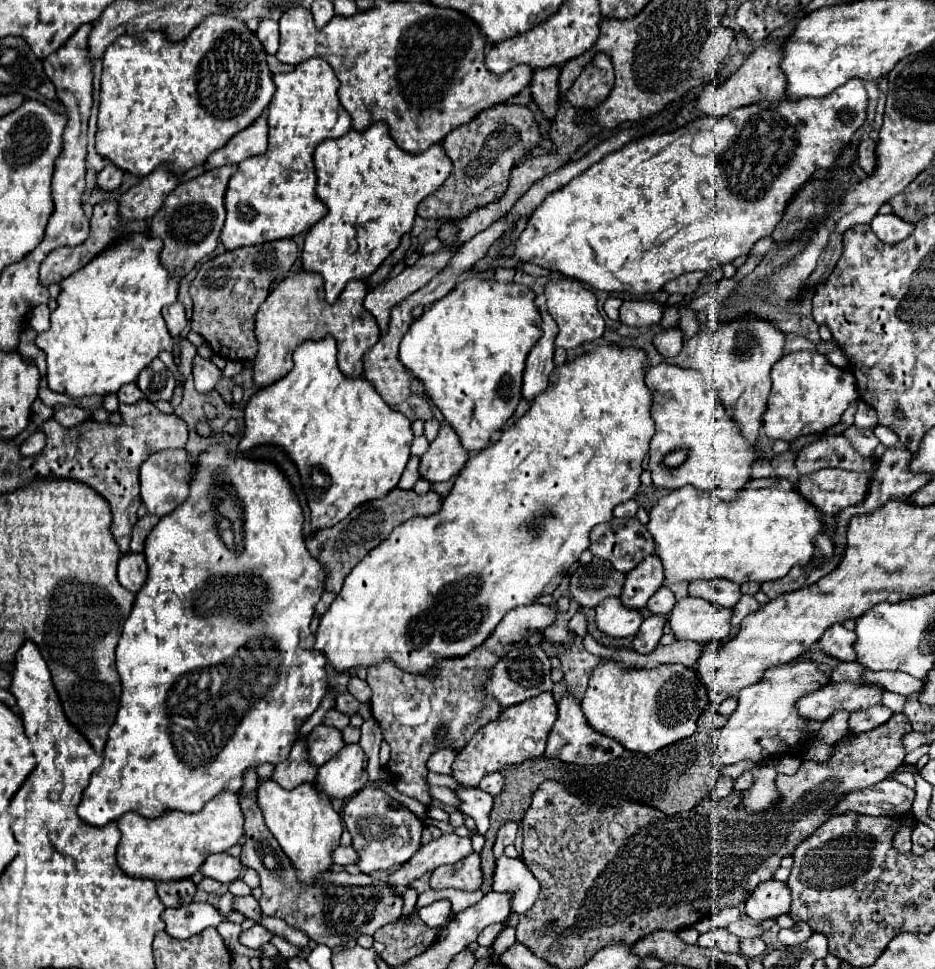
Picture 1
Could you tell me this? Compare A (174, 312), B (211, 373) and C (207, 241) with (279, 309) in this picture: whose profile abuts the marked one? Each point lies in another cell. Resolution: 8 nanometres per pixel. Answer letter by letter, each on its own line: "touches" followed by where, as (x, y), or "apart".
A: apart
B: apart
C: apart

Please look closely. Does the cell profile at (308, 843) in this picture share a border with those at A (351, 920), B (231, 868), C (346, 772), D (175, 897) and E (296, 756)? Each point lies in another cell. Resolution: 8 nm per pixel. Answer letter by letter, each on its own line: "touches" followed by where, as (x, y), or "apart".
A: touches (282, 848)
B: apart
C: touches (320, 791)
D: apart
E: touches (289, 789)

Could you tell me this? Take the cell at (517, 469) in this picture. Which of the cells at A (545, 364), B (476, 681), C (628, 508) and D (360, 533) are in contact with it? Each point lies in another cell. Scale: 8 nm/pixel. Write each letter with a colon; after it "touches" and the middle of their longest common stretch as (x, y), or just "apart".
A: touches (546, 387)
B: touches (450, 655)
C: touches (620, 503)
D: touches (386, 538)

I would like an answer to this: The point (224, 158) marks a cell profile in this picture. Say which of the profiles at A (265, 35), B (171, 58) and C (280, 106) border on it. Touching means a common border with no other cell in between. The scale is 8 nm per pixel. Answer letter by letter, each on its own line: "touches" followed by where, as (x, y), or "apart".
A: apart
B: touches (234, 135)
C: touches (267, 139)

